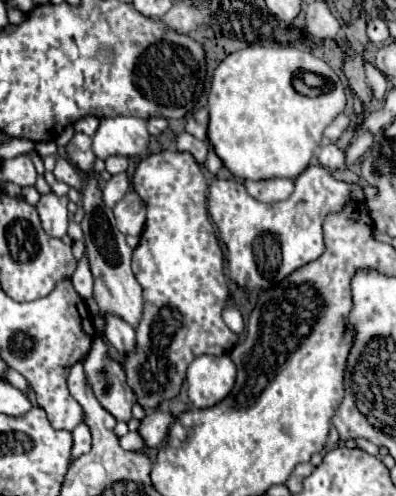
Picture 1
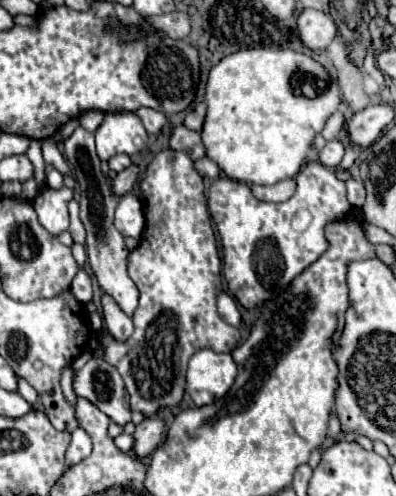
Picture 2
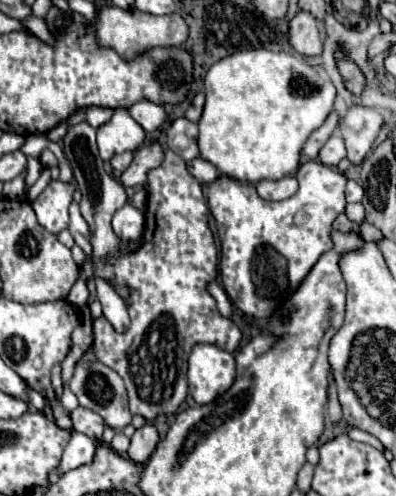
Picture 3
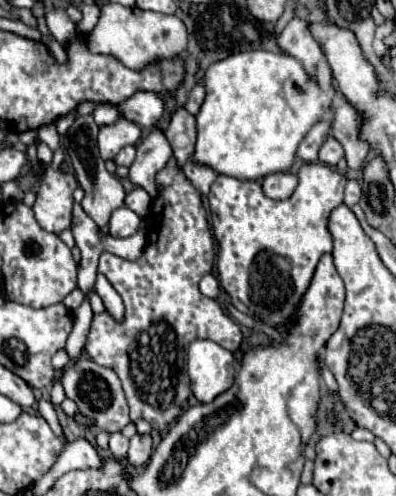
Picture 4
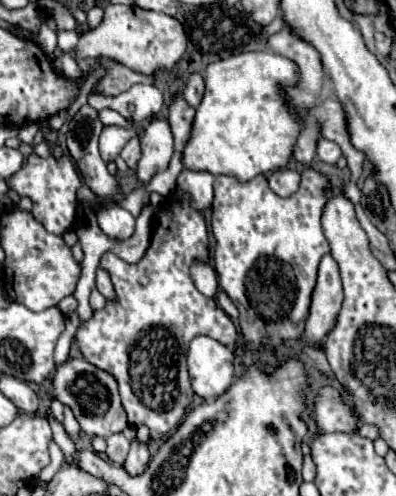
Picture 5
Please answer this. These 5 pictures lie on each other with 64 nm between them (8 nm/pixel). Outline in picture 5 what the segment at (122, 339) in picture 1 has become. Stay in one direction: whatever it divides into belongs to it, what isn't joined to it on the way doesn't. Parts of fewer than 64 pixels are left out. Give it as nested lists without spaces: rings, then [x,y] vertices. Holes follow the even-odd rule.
[[[98,268],[98,272],[96,272],[96,288],[106,300],[116,300],[116,292],[114,292],[110,276],[104,268]]]

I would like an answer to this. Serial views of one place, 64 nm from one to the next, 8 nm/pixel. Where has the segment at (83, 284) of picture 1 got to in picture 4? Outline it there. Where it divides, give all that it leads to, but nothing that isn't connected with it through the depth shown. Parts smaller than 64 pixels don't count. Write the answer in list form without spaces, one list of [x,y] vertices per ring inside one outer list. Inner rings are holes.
[[[74,288],[74,290],[64,298],[64,306],[66,306],[68,310],[76,310],[76,308],[82,304],[84,298],[86,298],[84,292],[82,292],[80,288]]]

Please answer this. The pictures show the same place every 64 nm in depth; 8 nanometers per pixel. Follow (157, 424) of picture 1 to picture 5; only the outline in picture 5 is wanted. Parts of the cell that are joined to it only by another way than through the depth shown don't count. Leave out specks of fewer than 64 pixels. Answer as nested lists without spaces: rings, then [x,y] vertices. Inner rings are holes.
[[[132,440],[132,446],[130,446],[130,452],[128,452],[128,458],[124,462],[124,468],[128,474],[136,476],[136,474],[142,474],[146,470],[150,462],[150,452],[148,452],[148,444],[144,442],[138,442],[138,440]]]

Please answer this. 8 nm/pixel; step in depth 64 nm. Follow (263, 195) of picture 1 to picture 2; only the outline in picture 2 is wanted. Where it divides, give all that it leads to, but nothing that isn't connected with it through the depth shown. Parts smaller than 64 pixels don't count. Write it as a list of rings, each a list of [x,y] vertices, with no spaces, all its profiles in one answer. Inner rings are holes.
[[[286,178],[286,180],[280,180],[276,184],[270,184],[270,186],[252,184],[250,190],[252,190],[252,194],[258,200],[264,200],[264,202],[284,202],[284,200],[288,200],[296,192],[296,182],[292,178]]]

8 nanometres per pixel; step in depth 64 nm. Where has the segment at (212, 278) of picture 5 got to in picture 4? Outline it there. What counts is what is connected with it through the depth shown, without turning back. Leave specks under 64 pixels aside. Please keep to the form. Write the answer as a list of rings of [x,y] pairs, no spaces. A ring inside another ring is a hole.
[[[208,274],[208,276],[204,276],[200,280],[200,292],[204,296],[210,296],[210,298],[218,298],[220,296],[220,286],[218,286],[218,282],[216,282],[216,278],[212,274]]]

